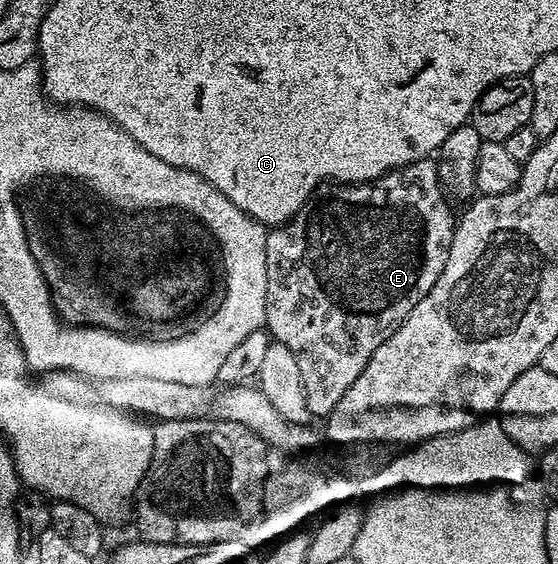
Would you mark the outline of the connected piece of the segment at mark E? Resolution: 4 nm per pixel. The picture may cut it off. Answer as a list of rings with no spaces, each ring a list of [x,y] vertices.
[[[427,158],[417,160],[408,166],[399,168],[396,172],[389,172],[380,177],[379,180],[372,180],[369,184],[339,184],[337,182],[327,182],[315,190],[314,195],[310,197],[309,202],[300,209],[287,224],[279,224],[271,227],[266,234],[266,323],[264,325],[267,332],[277,343],[288,346],[288,350],[292,350],[292,355],[296,358],[296,362],[300,365],[300,374],[304,378],[304,399],[308,402],[308,410],[311,417],[325,418],[332,414],[332,410],[336,410],[336,402],[340,402],[340,398],[344,398],[348,386],[352,386],[352,382],[356,382],[356,378],[360,378],[360,370],[364,370],[364,366],[368,366],[368,362],[372,358],[372,354],[376,354],[376,350],[380,350],[380,346],[384,346],[384,342],[388,342],[388,338],[392,338],[392,334],[402,325],[404,318],[408,318],[408,314],[412,314],[412,310],[416,306],[416,302],[420,302],[420,298],[424,298],[424,294],[428,294],[428,290],[432,290],[432,286],[436,286],[436,278],[440,278],[440,274],[444,270],[444,262],[448,262],[448,250],[452,246],[452,238],[454,237],[454,225],[456,223],[456,212],[453,212],[451,201],[445,192],[442,191],[442,183],[438,177],[438,165],[433,159]]]

